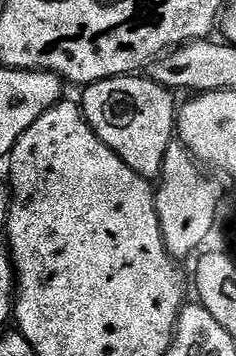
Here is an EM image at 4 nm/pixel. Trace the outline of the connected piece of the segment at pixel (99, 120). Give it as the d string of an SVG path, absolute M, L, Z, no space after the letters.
M144 75L111 77L87 86L83 90L82 108L90 127L138 175L159 178L162 159L173 144L178 129L178 101L173 94Z

